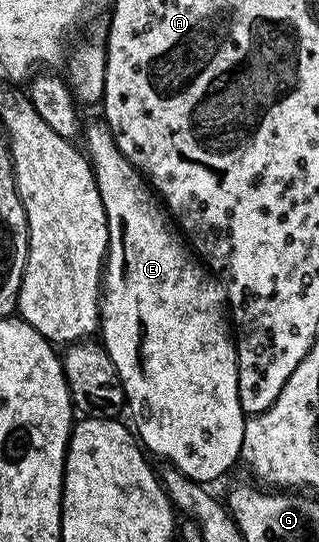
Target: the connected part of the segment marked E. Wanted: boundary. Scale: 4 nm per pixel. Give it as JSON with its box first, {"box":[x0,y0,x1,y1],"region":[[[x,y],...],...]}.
{"box":[82,120,247,484],"region":[[[103,120],[92,121],[83,129],[82,137],[86,140],[85,153],[90,164],[94,168],[94,179],[100,192],[100,200],[104,204],[104,212],[108,220],[108,236],[110,246],[106,250],[106,265],[104,267],[104,281],[102,284],[102,304],[100,307],[100,342],[105,347],[112,363],[116,366],[116,372],[123,384],[126,393],[125,405],[130,408],[130,414],[134,417],[133,429],[140,439],[141,445],[151,455],[159,454],[169,465],[174,466],[184,476],[188,476],[194,482],[211,484],[221,474],[226,474],[234,466],[234,461],[239,461],[242,453],[242,441],[244,440],[244,428],[247,415],[240,408],[240,396],[238,395],[238,348],[232,337],[232,322],[228,317],[228,303],[226,301],[226,288],[218,281],[215,275],[192,253],[191,247],[184,241],[183,235],[176,229],[165,205],[160,201],[157,193],[152,189],[145,177],[126,159],[124,152],[116,144],[111,134],[110,126]]]}

